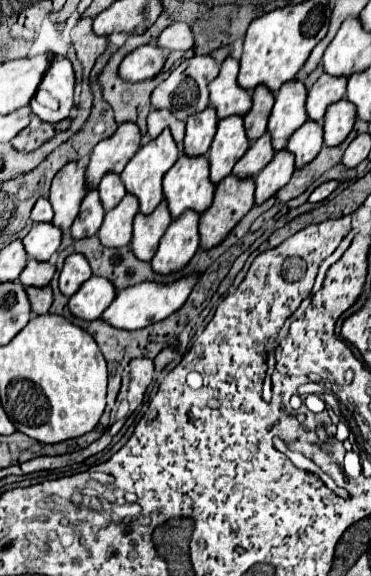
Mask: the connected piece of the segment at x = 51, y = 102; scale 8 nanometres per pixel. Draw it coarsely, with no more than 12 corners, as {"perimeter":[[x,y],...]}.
{"perimeter":[[54,55],[32,111],[48,123],[70,119],[76,75]]}

